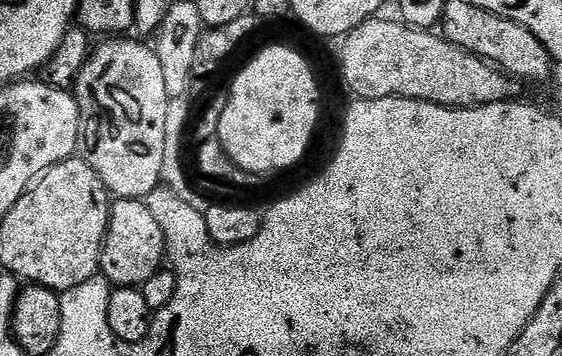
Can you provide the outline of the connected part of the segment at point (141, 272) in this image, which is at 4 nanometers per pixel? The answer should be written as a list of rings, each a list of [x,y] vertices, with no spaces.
[[[114,198],[109,209],[109,228],[101,247],[100,274],[106,280],[109,278],[114,288],[140,288],[147,277],[162,270],[166,255],[163,229],[159,229],[159,221],[155,221],[148,202],[145,199]]]

